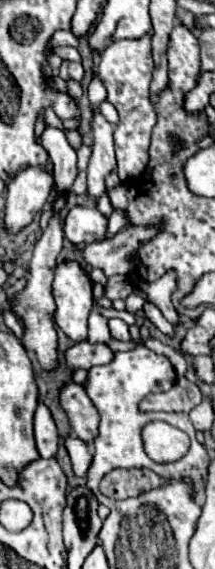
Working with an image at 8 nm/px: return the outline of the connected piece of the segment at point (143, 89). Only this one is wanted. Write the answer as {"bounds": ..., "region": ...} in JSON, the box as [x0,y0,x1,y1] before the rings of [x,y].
{"bounds":[99,35,157,181],"region":[[[151,35],[137,41],[115,41],[111,43],[99,63],[99,79],[107,89],[107,101],[117,109],[119,122],[114,132],[117,175],[121,181],[139,177],[149,161],[149,137],[157,123],[157,115],[149,99],[149,83],[153,77],[151,57]]]}

